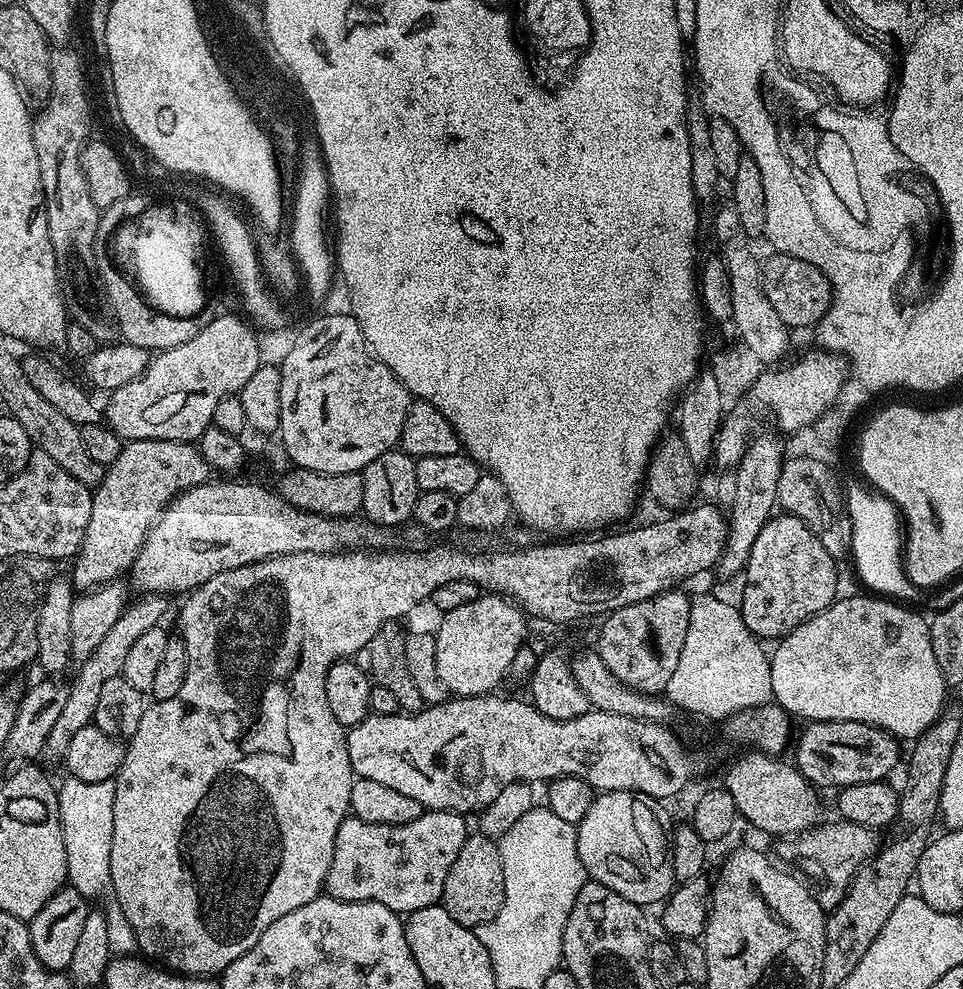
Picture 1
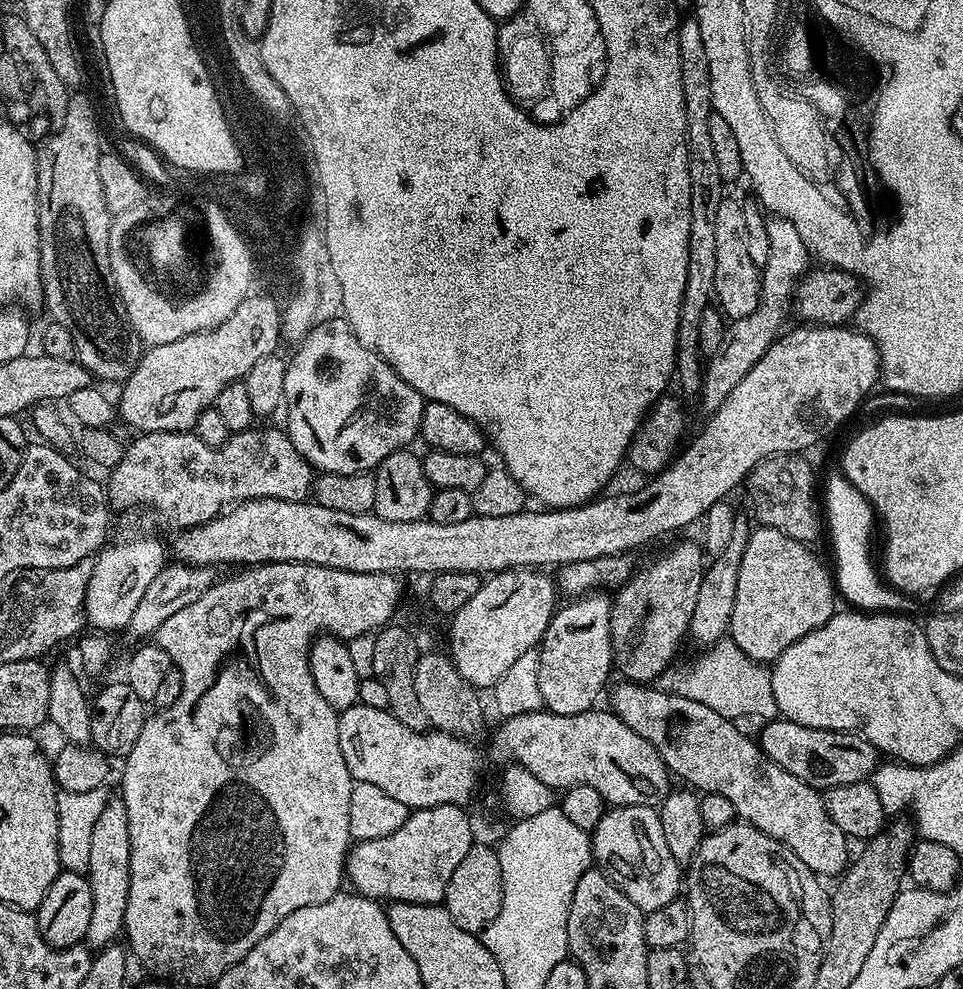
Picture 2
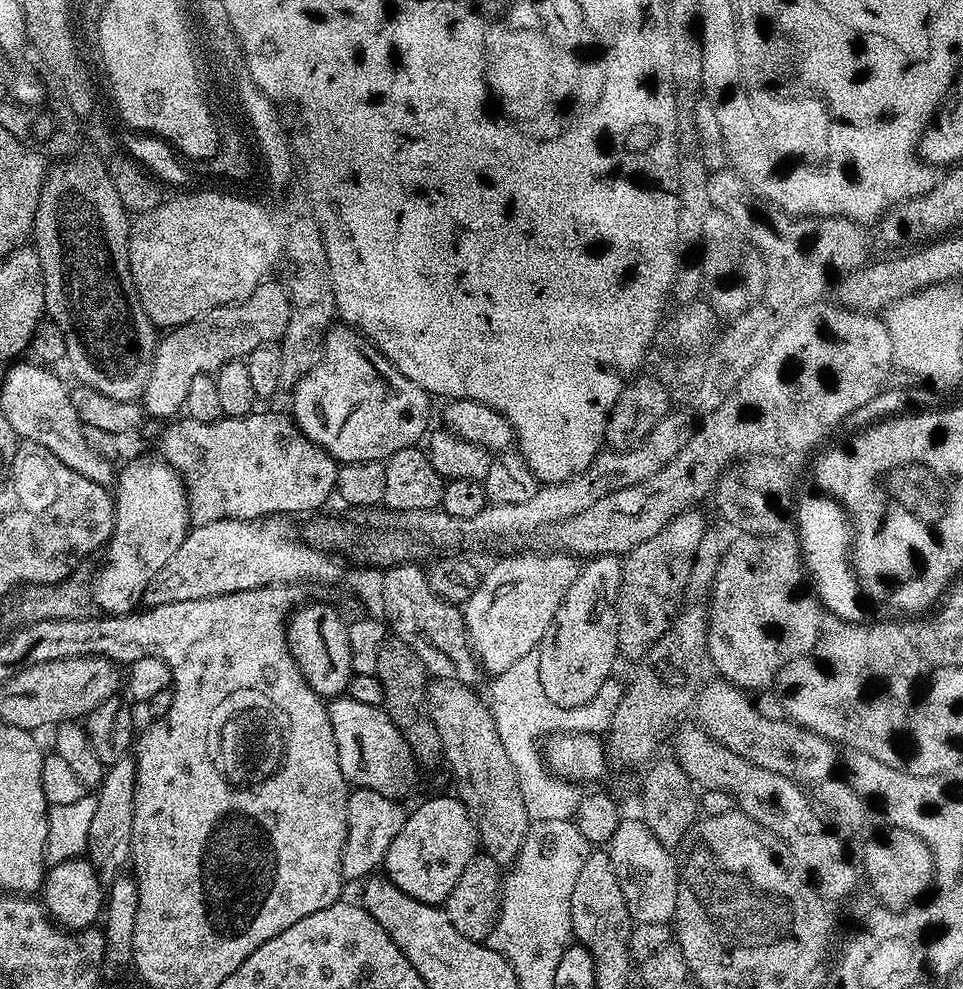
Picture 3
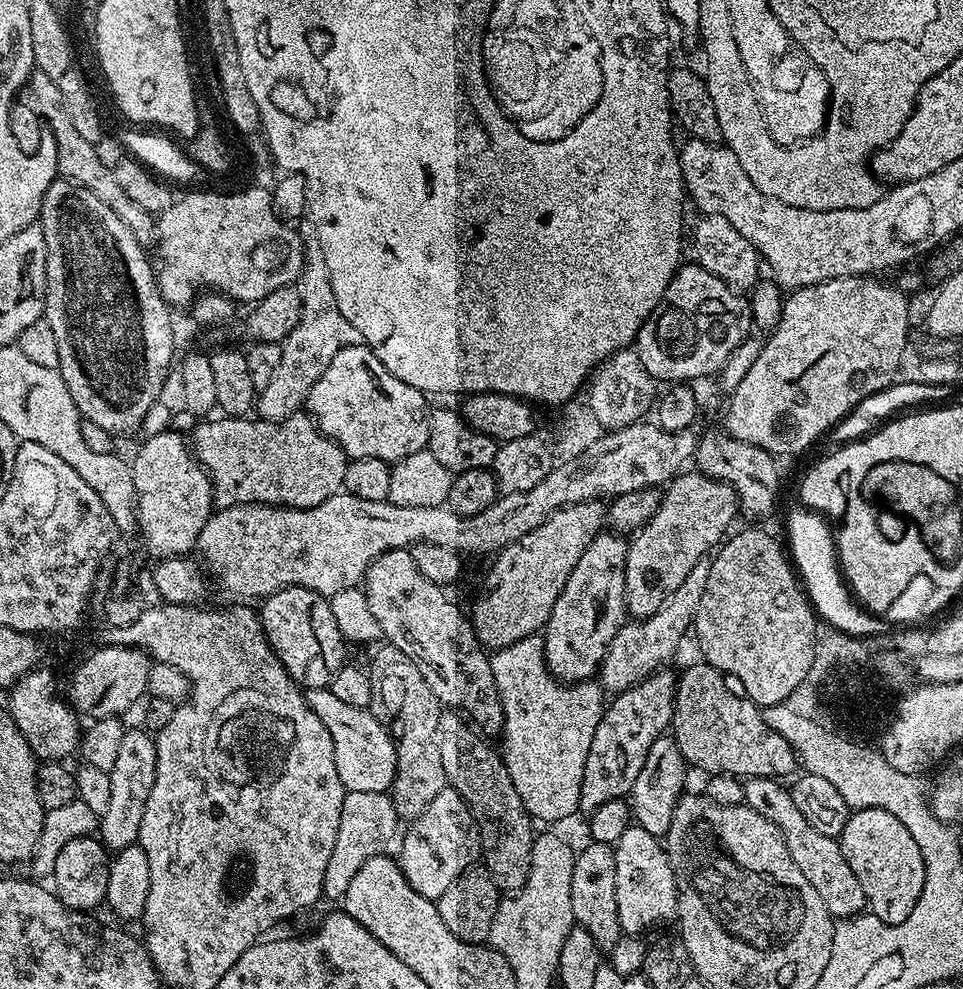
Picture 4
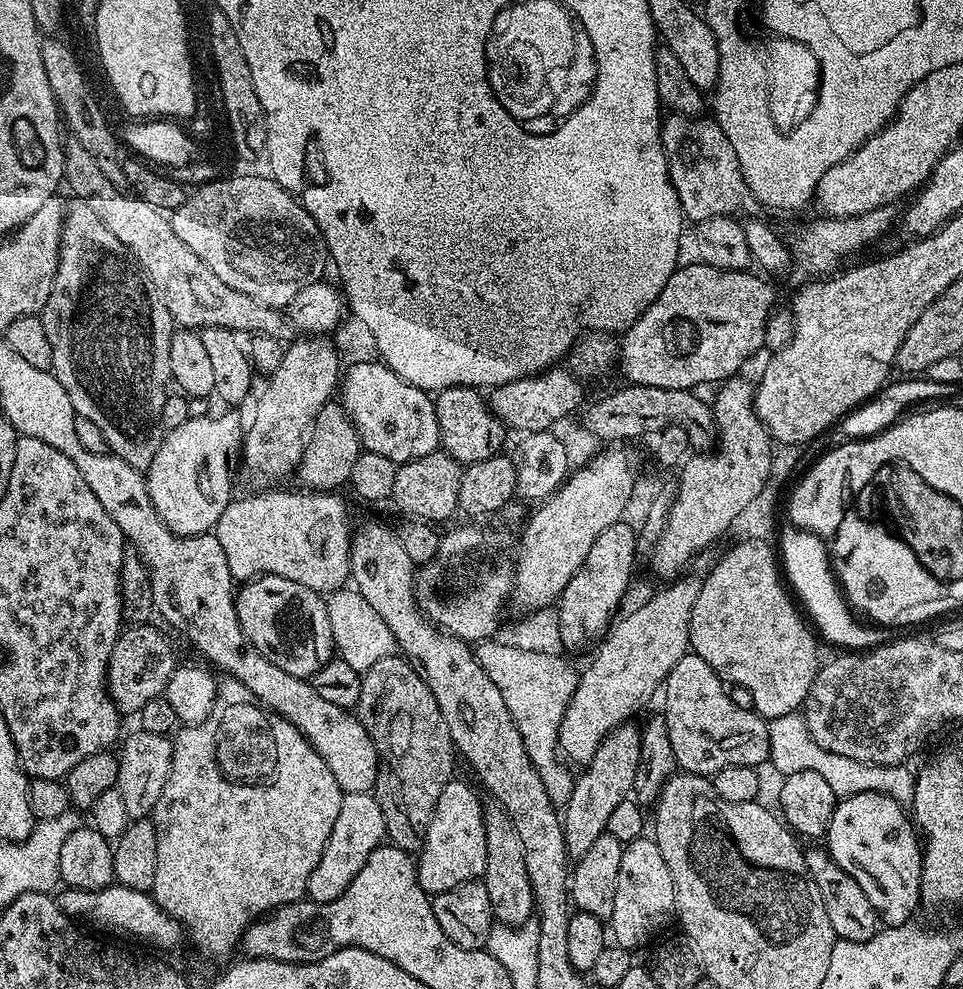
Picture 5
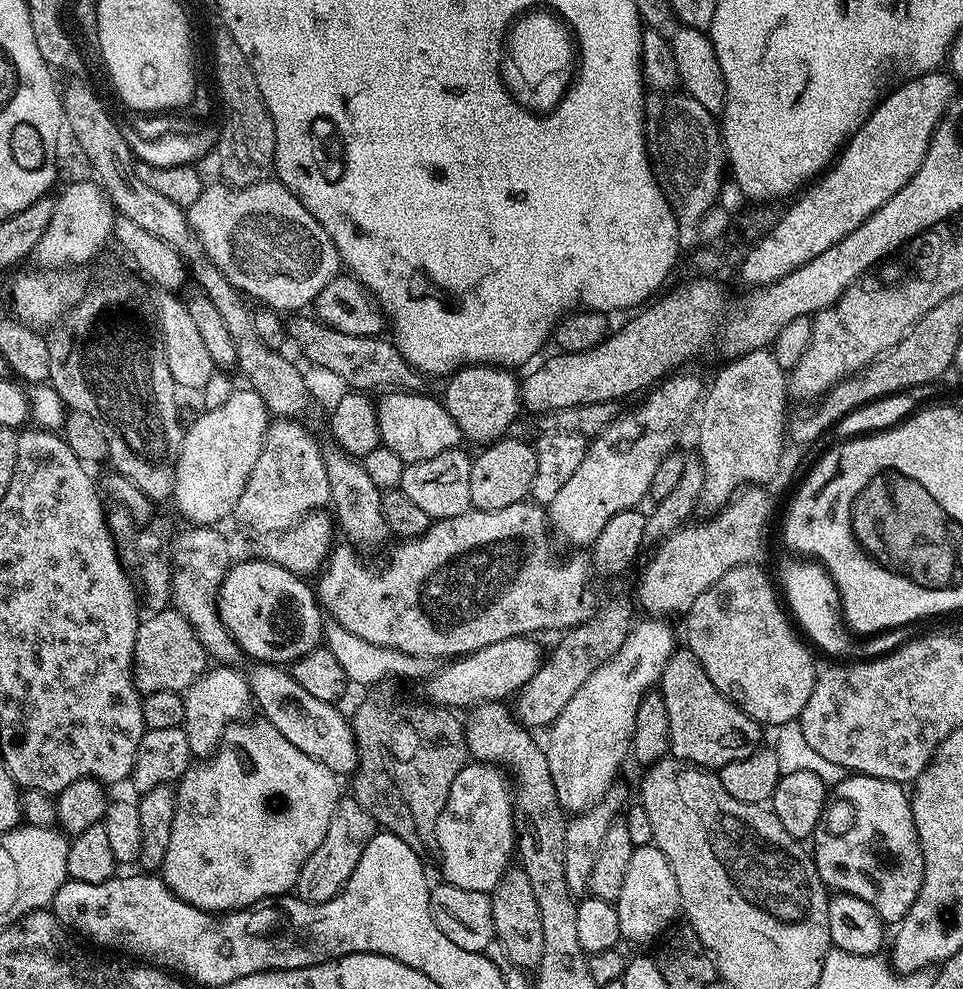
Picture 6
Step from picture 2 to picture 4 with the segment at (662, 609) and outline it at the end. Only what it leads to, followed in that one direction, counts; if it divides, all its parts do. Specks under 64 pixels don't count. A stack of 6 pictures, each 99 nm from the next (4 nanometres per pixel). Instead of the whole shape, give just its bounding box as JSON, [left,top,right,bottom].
[624,470,738,618]

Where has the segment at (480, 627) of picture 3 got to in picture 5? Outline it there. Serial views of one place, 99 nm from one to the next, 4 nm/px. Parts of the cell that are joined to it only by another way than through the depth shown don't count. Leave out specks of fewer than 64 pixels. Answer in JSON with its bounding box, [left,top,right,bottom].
[512,446,640,610]

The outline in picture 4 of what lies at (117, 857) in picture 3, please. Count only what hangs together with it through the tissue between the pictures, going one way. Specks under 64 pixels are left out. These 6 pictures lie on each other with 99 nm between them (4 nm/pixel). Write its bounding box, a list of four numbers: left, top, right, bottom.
[98,727,158,853]

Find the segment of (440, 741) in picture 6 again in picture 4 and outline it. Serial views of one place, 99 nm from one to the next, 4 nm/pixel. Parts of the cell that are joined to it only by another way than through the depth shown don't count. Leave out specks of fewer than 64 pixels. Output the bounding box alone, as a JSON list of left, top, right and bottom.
[371,643,448,821]

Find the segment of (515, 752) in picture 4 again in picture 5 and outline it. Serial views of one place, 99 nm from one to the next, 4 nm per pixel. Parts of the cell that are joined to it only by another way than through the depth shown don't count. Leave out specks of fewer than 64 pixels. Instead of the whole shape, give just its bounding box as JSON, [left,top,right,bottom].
[474,640,579,806]

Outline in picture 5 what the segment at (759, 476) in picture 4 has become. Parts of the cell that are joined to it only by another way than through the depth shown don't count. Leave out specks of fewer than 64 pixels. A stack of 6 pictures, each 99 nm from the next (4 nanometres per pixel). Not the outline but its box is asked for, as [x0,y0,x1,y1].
[584,384,717,452]

